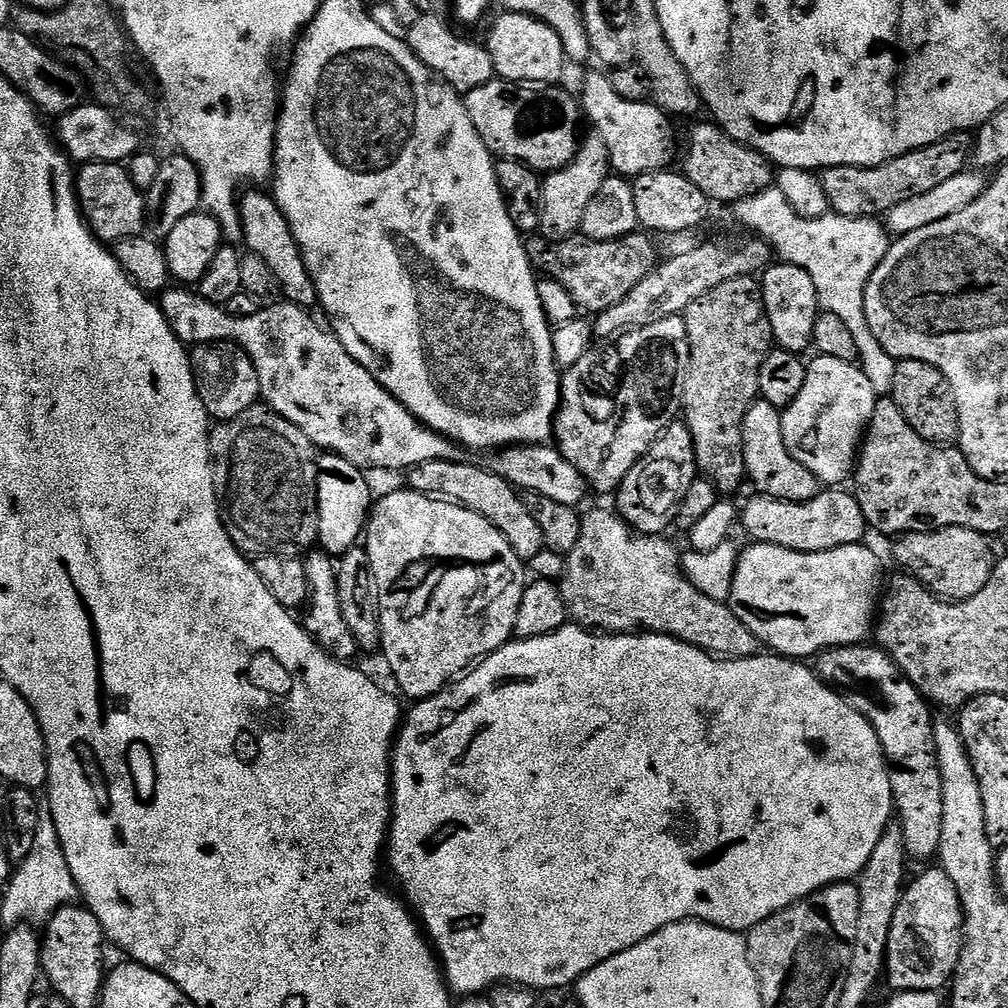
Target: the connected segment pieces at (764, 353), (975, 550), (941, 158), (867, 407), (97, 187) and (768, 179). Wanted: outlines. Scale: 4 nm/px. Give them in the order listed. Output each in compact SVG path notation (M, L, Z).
M751 276L736 277L733 280L722 282L721 285L714 286L704 297L698 298L687 311L683 314L686 328L688 330L688 340L692 344L692 361L690 362L690 370L688 371L688 381L686 382L686 390L684 391L684 406L682 409L683 419L688 425L690 434L694 438L694 450L696 451L696 467L707 479L711 480L717 493L732 494L728 492L736 492L743 484L746 484L746 473L744 471L744 419L750 410L750 406L755 404L760 396L760 375L762 374L762 362L766 362L766 358L774 350L774 341L772 339L772 326L770 318L766 312L764 305L764 290L759 279Z
M938 528L931 532L905 532L903 536L895 541L896 560L901 564L903 571L909 576L924 583L928 591L945 600L953 602L958 600L969 600L990 582L990 574L994 570L998 553L992 549L992 544L987 535L976 532L973 528Z
M955 132L953 136L942 138L925 148L902 154L897 160L888 160L873 168L859 168L858 166L838 166L829 168L823 173L824 188L831 201L831 211L837 216L871 216L879 217L886 214L898 202L906 202L906 198L918 198L918 194L930 194L940 183L954 178L954 174L965 171L969 167L972 154L973 137L967 132Z
M819 354L813 357L802 394L783 409L782 432L792 456L813 472L821 485L840 486L853 475L878 395L859 363Z
M123 163L83 165L75 173L74 187L87 223L97 240L115 242L125 240L127 236L141 235L145 231L148 215L146 196L130 178Z
M715 123L700 124L688 136L688 153L684 156L682 171L694 186L706 194L709 201L731 206L773 187L774 164L768 157L740 144Z

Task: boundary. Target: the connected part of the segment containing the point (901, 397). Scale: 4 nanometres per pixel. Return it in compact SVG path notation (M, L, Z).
M901 360L896 365L890 398L902 410L906 422L931 444L951 445L960 439L960 419L956 409L956 395L951 385L934 366L917 360Z

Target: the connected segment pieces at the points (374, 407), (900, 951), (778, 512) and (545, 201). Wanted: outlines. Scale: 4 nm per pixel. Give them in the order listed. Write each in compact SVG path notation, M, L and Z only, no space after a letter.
M188 286L169 287L167 291L159 297L158 303L160 309L164 311L164 317L168 319L168 325L176 331L176 336L179 340L184 341L185 345L212 344L215 340L233 340L234 343L241 344L241 346L244 347L243 355L251 360L252 365L258 370L258 374L260 375L260 390L267 407L273 408L278 414L282 414L290 422L294 422L294 426L298 426L303 430L304 433L310 437L313 444L316 445L317 449L323 450L328 454L335 454L346 458L351 464L357 464L361 470L369 470L368 468L405 468L405 470L411 470L417 468L420 464L434 462L435 460L461 459L461 449L457 447L453 441L449 440L448 437L444 436L441 432L435 432L433 428L429 428L428 425L425 424L423 420L418 419L397 396L392 395L391 391L389 391L385 385L383 388L383 386L376 381L375 374L372 373L366 365L359 364L359 362L348 353L347 346L344 345L334 333L327 332L327 330L308 313L311 311L309 311L307 307L291 302L283 302L284 304L272 304L269 308L264 308L261 312L254 313L253 316L235 316L234 313L227 312L229 310L227 307L218 305L214 303L213 300L207 300L205 296L197 294Z
M933 866L924 872L916 881L909 883L898 902L898 910L894 910L894 922L890 926L888 953L884 959L886 984L898 992L940 992L951 985L956 967L960 961L960 951L964 945L964 911L958 898L958 890L954 882L944 873L943 868Z
M824 490L805 504L791 504L769 496L753 495L753 500L742 508L742 524L753 541L778 544L800 552L833 551L847 544L859 544L869 531L862 506L851 491Z
M594 134L581 143L576 157L564 168L549 172L543 177L542 206L540 207L540 228L549 237L563 238L577 235L584 227L586 210L594 202L594 194L602 190L602 182L610 175L608 143L600 134Z

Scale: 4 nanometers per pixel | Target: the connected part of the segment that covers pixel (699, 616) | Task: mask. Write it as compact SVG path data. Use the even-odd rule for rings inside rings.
M596 508L582 520L580 537L571 552L567 553L568 569L564 572L562 587L564 600L575 623L605 634L623 634L637 630L662 632L677 636L704 652L720 658L754 656L761 651L760 640L750 631L725 601L715 600L695 588L679 567L672 565L672 544L663 535L648 536L627 524L615 511Z

